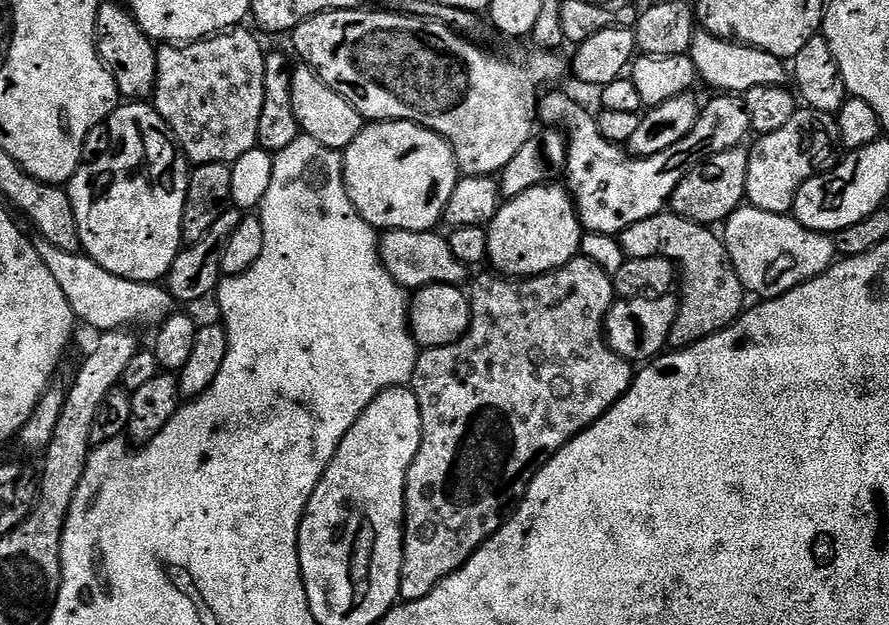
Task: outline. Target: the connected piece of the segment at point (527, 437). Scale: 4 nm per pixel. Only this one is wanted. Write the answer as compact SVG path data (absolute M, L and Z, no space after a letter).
M580 254L575 260L566 262L566 266L555 268L552 272L543 272L541 276L509 278L499 274L487 275L473 282L472 292L470 288L472 317L466 334L450 346L425 348L416 357L410 387L418 398L418 410L422 414L422 442L418 446L418 454L414 454L404 491L404 565L400 575L400 600L404 602L426 598L434 586L458 571L513 515L516 505L523 500L540 467L551 456L558 454L558 450L566 447L579 432L585 432L595 420L601 420L627 394L634 379L633 365L614 354L604 335L604 322L608 319L608 312L617 295L616 289L612 287L612 276L600 266Z

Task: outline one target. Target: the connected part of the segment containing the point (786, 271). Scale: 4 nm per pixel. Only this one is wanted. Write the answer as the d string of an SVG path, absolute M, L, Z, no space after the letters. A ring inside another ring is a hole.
M741 206L722 225L724 248L742 282L756 298L780 296L807 280L824 275L837 259L832 236L802 226L795 215L770 214L751 206Z

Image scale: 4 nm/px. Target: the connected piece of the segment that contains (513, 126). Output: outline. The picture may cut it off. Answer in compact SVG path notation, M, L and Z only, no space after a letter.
M357 10L355 12L323 12L317 16L311 16L306 22L302 22L290 34L290 40L296 47L296 52L301 56L303 63L322 78L322 82L326 82L326 86L330 86L330 90L334 90L342 98L346 98L346 102L350 102L350 106L354 106L354 110L358 110L358 114L363 116L365 121L379 122L381 120L405 120L406 122L414 122L421 124L423 128L428 128L431 132L437 132L442 139L452 147L453 154L456 155L456 167L463 175L466 176L496 176L503 172L504 168L510 162L510 158L514 158L514 154L518 154L518 150L522 150L522 146L526 146L526 142L534 135L534 128L538 120L538 91L536 92L536 80L540 80L544 76L544 68L552 68L552 72L556 76L560 76L566 72L566 64L560 60L555 60L552 54L536 54L540 56L532 56L528 60L529 68L523 68L520 64L511 64L508 60L503 60L500 56L491 56L484 48L479 48L476 44L471 44L467 35L461 34L455 28L440 24L437 20L426 20L422 16L414 16L411 14L399 14L395 16L392 12L364 12L365 10Z

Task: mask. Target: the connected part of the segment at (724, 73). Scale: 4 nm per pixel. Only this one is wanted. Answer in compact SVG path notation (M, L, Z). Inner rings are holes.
M703 30L697 31L692 39L690 55L697 77L720 94L743 94L754 90L754 86L784 86L790 80L785 61L774 54L766 54L766 50L751 48L749 44L738 44L735 40L721 40Z

